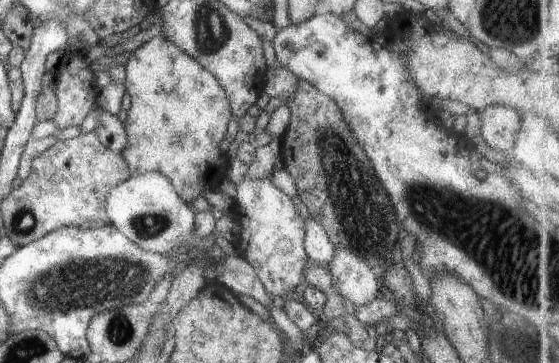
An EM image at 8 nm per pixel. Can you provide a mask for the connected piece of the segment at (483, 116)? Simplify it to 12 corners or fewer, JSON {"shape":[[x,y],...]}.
{"shape":[[509,105],[479,112],[482,139],[501,155],[520,129]]}

